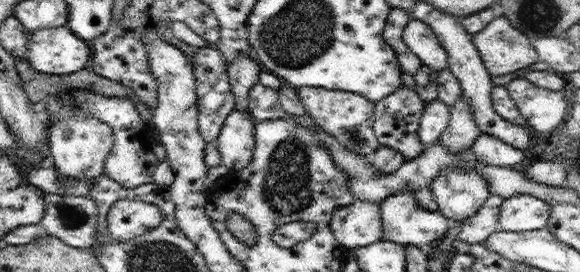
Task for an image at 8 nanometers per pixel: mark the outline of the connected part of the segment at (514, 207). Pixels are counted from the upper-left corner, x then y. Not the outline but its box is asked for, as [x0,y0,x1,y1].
[499,193,550,232]

